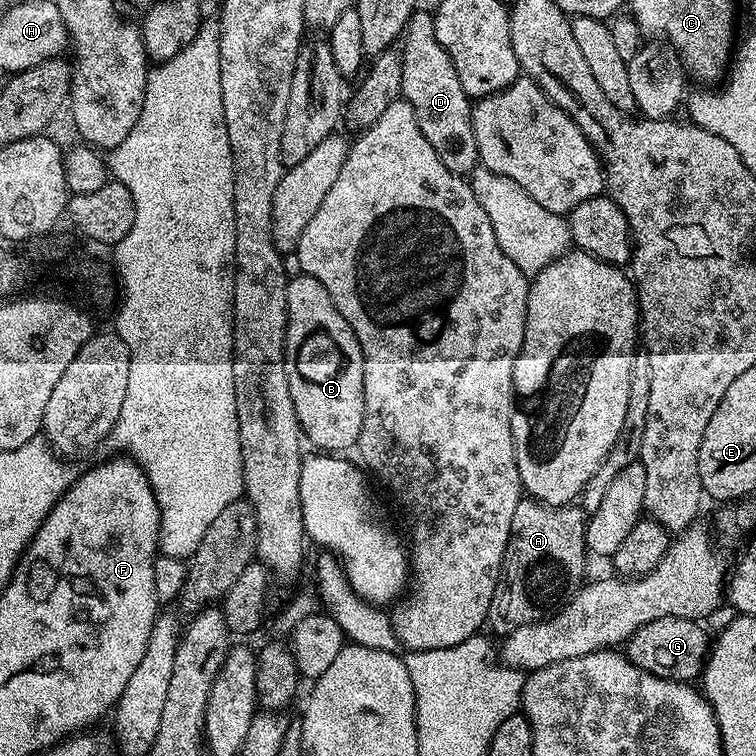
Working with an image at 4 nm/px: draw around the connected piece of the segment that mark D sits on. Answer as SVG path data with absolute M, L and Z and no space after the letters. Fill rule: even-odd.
M417 10L413 12L402 33L402 90L401 97L414 110L418 118L418 126L434 146L434 154L442 158L442 166L455 176L471 177L472 171L480 164L478 142L474 138L472 125L473 101L462 90L462 82L458 82L458 70L454 70L454 62L450 62L450 54L438 42L434 34L433 13Z

